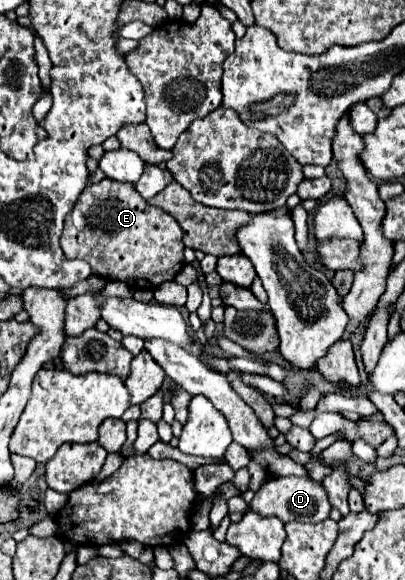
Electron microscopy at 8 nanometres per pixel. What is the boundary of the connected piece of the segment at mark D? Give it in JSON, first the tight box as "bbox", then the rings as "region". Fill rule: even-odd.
{"bbox":[251,476,331,522],"region":[[[281,476],[265,482],[251,502],[251,510],[261,516],[277,516],[283,522],[295,520],[295,522],[321,522],[329,518],[331,504],[327,500],[327,492],[319,482],[313,482],[305,476]]]}

